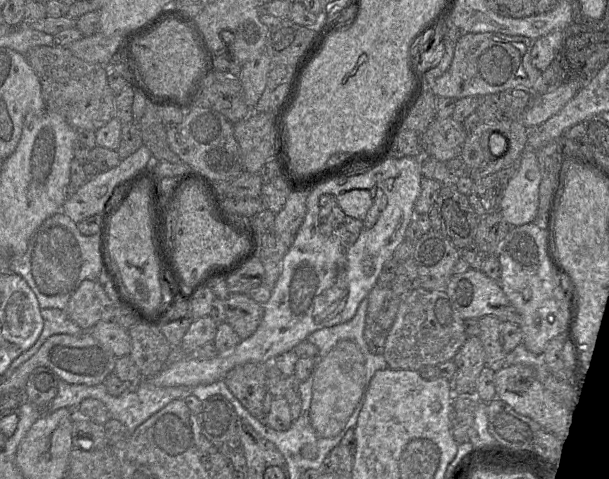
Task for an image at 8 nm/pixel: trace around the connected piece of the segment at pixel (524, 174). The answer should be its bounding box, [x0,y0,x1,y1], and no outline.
[499,149,540,227]

